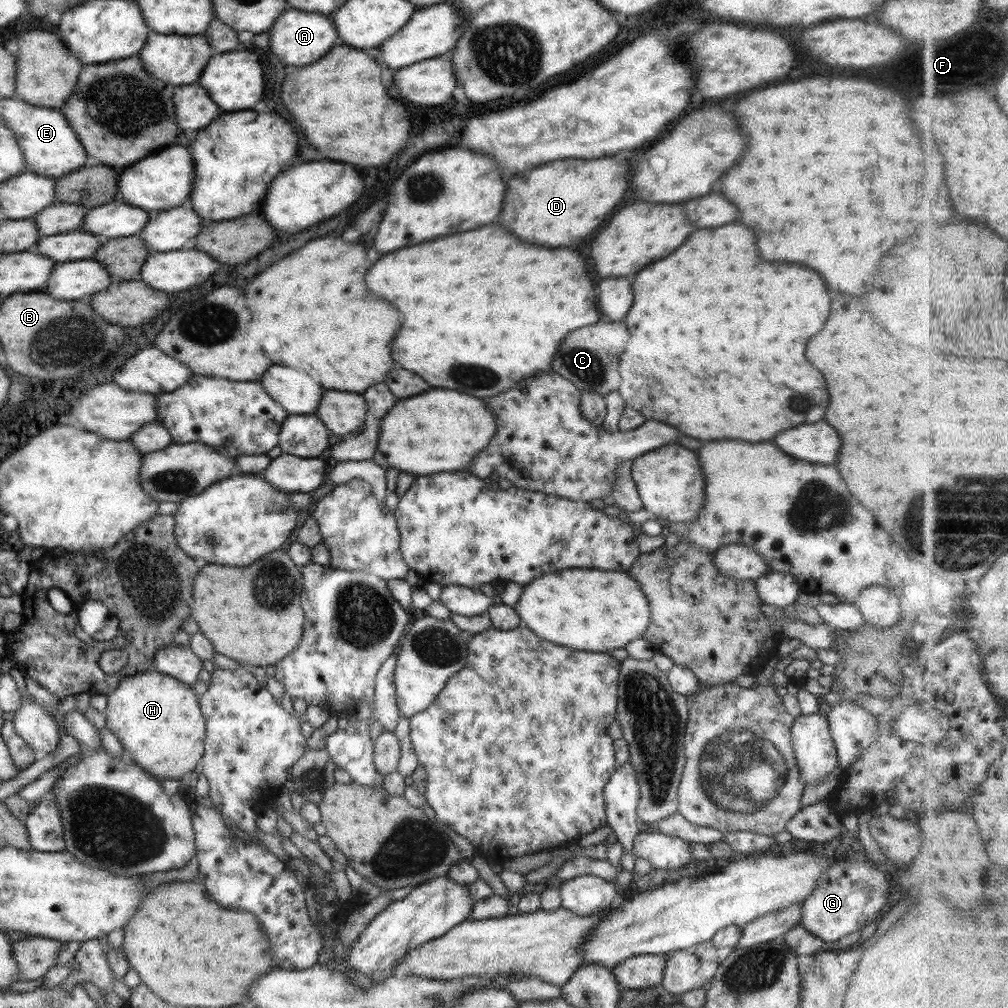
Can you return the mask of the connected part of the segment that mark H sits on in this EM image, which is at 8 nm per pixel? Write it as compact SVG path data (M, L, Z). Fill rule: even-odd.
M150 669L136 672L131 676L123 677L117 683L117 687L106 694L105 727L117 738L121 747L129 755L131 754L133 762L139 764L139 768L143 768L143 772L147 772L157 780L179 781L185 774L193 772L203 754L205 720L197 705L196 697L191 687L170 676Z

